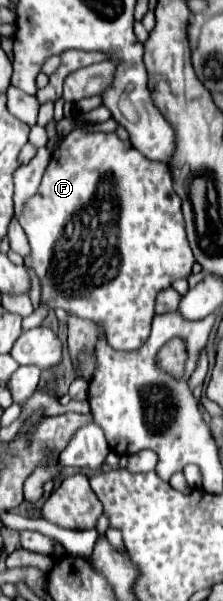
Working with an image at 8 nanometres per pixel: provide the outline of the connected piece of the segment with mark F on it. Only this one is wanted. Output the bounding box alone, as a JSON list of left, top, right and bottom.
[20,128,196,352]

